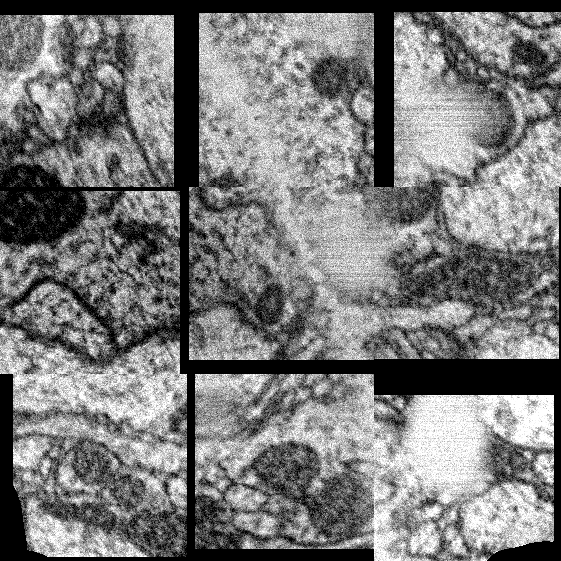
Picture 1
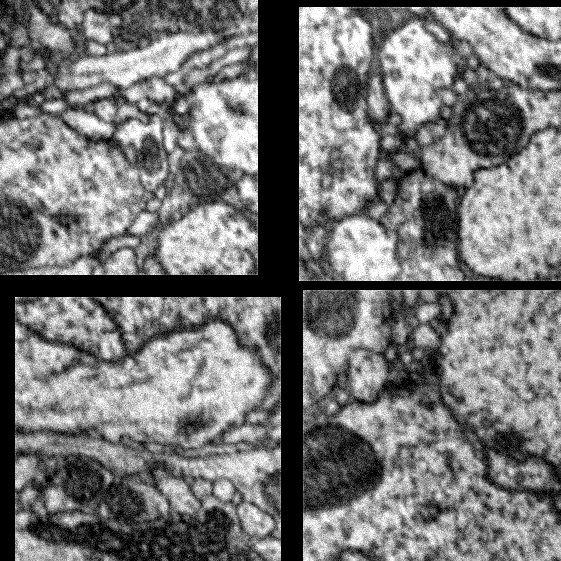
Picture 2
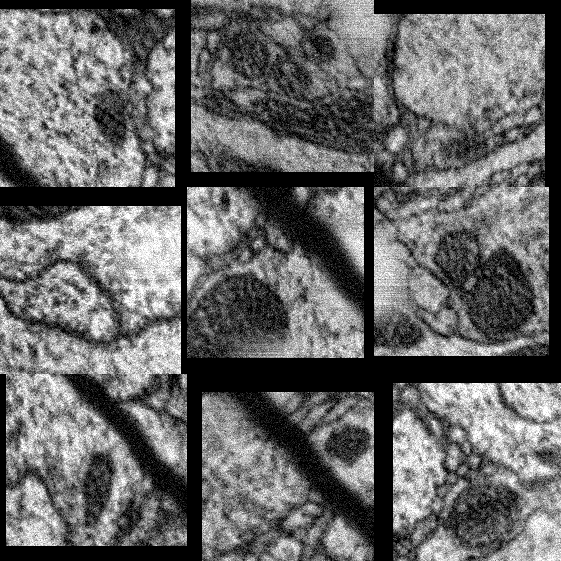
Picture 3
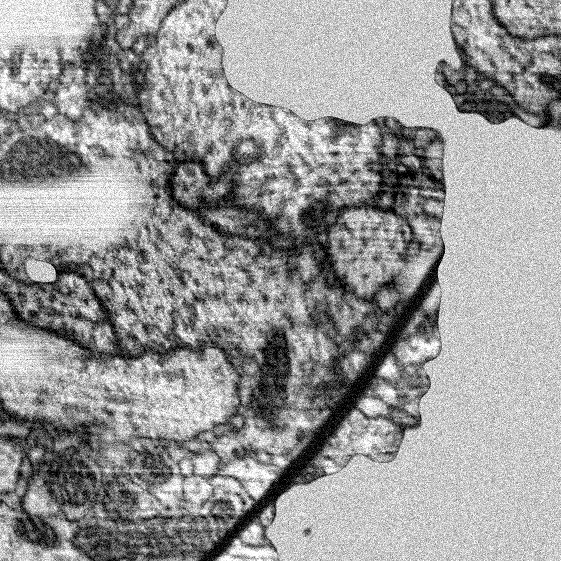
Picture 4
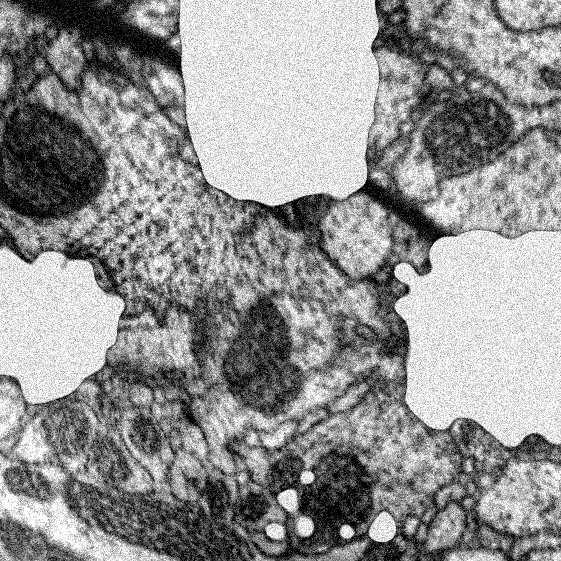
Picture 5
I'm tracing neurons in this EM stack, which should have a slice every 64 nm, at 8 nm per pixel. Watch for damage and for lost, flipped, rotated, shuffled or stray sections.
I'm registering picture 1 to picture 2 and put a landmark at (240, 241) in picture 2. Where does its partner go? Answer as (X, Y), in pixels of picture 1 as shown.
(539, 513)

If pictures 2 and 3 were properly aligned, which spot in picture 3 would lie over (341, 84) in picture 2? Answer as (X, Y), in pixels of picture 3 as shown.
(105, 103)

